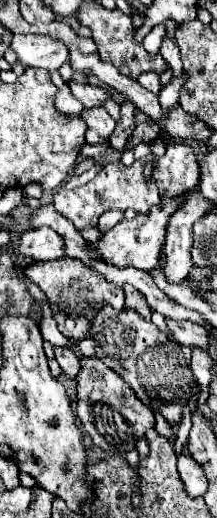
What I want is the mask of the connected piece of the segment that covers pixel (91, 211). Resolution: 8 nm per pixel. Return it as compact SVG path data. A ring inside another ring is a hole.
M150 153L148 157L136 159L132 167L126 167L126 165L122 165L120 161L104 165L104 169L102 169L92 181L88 181L88 185L80 187L80 189L72 189L72 191L60 189L60 191L54 195L54 209L56 209L60 215L64 215L68 221L72 221L72 225L74 225L76 229L96 227L98 217L100 217L104 211L110 211L110 209L120 209L120 211L134 209L136 213L146 215L146 213L150 213L152 207L158 207L158 205L160 205L160 195L158 195L158 189L156 189L154 181L152 181L152 179L148 181L148 179L144 177L144 167L146 167L146 163L152 163L152 167L156 167L158 157Z

